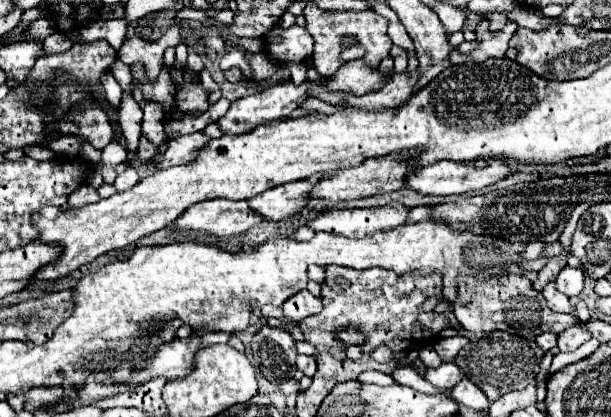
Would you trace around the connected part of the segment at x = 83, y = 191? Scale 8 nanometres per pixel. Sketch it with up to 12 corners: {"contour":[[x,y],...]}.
{"contour":[[85,183],[69,197],[69,207],[99,201],[95,187]]}

